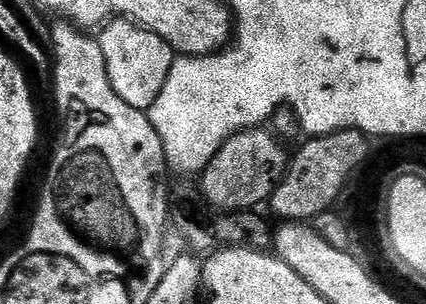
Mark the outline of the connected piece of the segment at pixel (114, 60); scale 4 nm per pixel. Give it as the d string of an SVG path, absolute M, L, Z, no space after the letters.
M129 19L108 20L98 32L97 42L105 59L106 75L127 105L138 111L150 112L151 107L168 79L175 52L157 33L147 30Z

